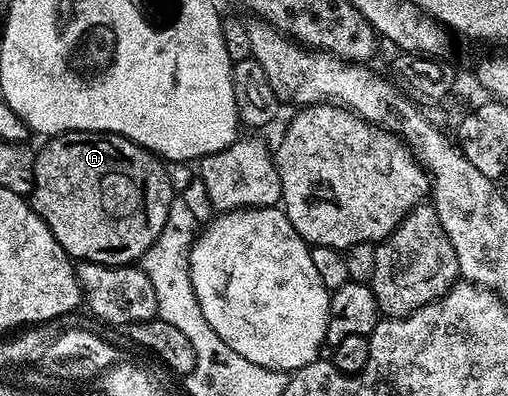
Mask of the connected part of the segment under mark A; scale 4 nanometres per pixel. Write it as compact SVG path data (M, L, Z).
M61 133L57 137L44 140L39 153L34 154L35 159L35 187L29 194L29 204L36 215L43 218L49 231L61 243L61 247L68 257L76 262L92 261L98 265L129 265L138 262L146 251L161 235L165 225L166 216L169 215L170 201L173 198L170 177L167 174L167 166L160 158L147 149L143 149L137 143L130 141L128 137L119 137L115 133Z

